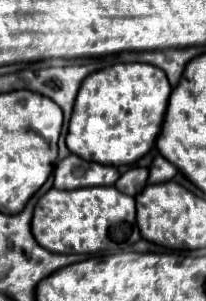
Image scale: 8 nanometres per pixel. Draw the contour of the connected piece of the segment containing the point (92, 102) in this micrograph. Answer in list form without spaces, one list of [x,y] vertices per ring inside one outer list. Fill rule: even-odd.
[[[115,64],[83,80],[69,122],[67,148],[88,162],[109,166],[133,164],[155,144],[167,110],[171,84],[153,64]]]

